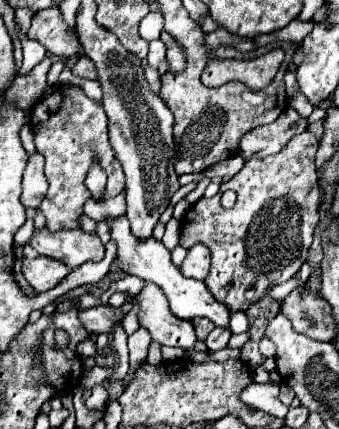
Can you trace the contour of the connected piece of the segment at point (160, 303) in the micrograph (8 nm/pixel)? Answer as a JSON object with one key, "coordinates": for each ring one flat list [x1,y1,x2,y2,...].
{"coordinates":[[148,282,138,294,140,312,138,320,148,328,152,340,162,346,178,346,184,350,194,350,196,332,190,320,180,320,168,310,168,300,158,286]]}

